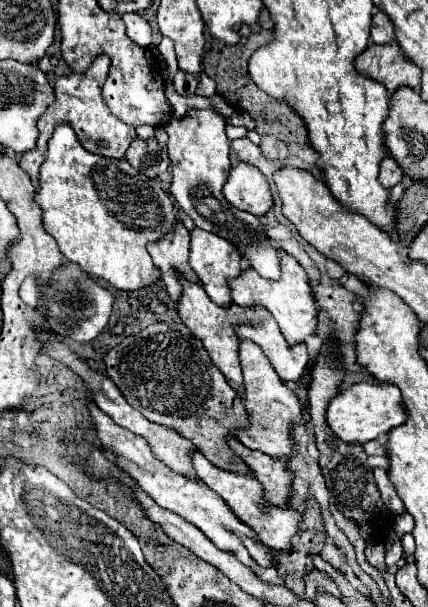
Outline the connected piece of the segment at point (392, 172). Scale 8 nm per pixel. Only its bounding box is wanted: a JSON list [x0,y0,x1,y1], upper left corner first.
[379,156,405,188]

